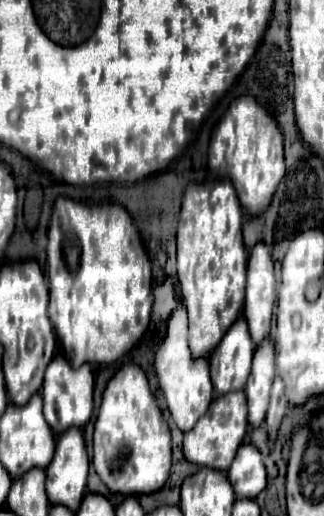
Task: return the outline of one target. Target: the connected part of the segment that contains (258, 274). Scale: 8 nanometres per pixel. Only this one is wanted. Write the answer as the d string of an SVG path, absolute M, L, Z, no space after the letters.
M256 243L248 259L248 283L246 283L246 303L244 317L250 327L254 343L260 343L270 333L272 311L276 301L276 279L272 253L264 243Z

